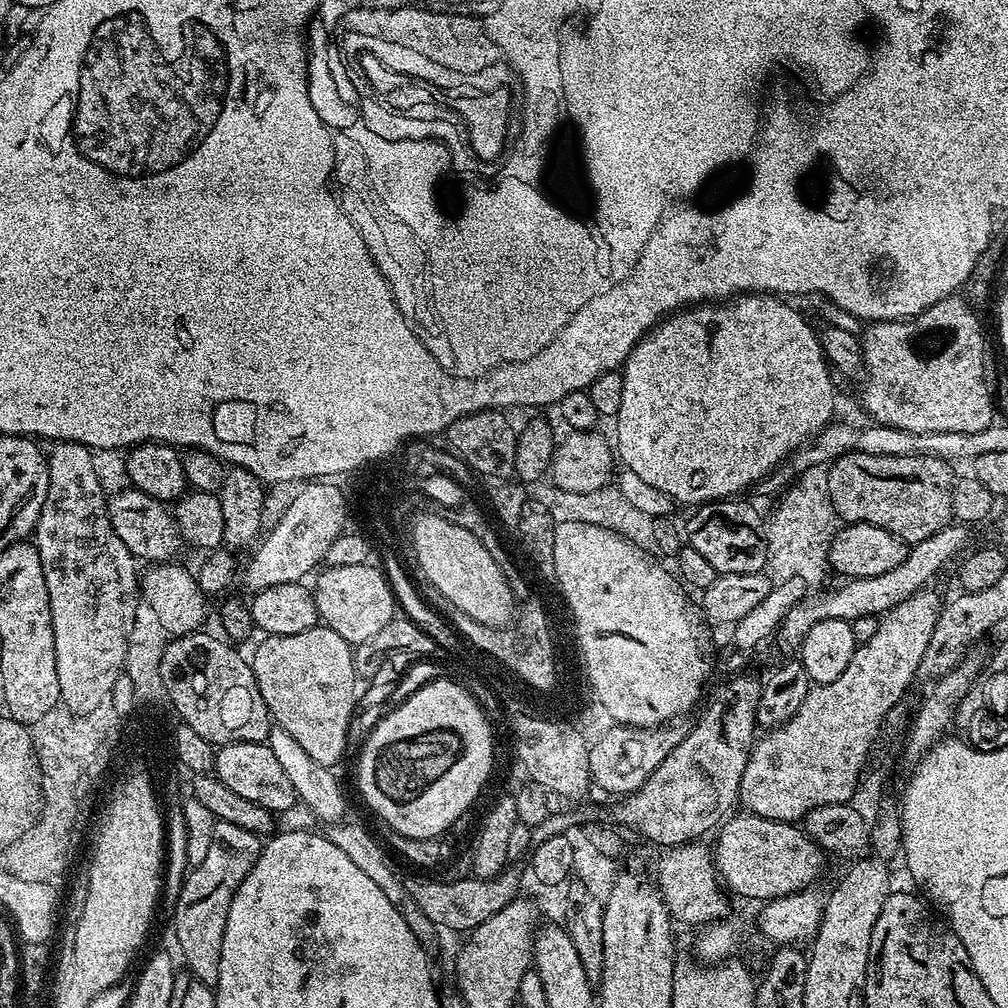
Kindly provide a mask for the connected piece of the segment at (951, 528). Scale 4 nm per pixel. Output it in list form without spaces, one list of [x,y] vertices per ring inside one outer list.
[[[959,522],[947,524],[938,534],[930,534],[930,538],[922,538],[922,542],[909,547],[906,558],[902,558],[894,570],[886,570],[886,574],[858,576],[843,581],[841,588],[833,592],[816,592],[805,595],[803,600],[784,613],[783,623],[779,625],[780,644],[784,648],[799,649],[806,636],[806,630],[814,626],[814,622],[822,622],[826,618],[838,618],[849,622],[863,616],[879,617],[889,612],[898,602],[910,598],[925,587],[931,576],[936,575],[962,548],[967,549],[969,529]]]

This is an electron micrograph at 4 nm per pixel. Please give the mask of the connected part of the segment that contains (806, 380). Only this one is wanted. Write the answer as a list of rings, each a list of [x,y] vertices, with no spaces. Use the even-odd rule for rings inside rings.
[[[753,290],[747,294],[741,294],[735,298],[729,298],[720,303],[705,302],[703,304],[685,307],[683,310],[677,310],[671,313],[667,318],[661,320],[659,324],[655,324],[650,331],[645,333],[634,348],[630,350],[630,354],[625,358],[622,365],[622,375],[624,378],[624,381],[622,382],[622,406],[618,410],[616,417],[614,417],[614,424],[616,424],[616,440],[614,436],[614,448],[618,453],[619,463],[621,460],[621,465],[623,465],[624,468],[634,470],[634,474],[638,474],[638,478],[642,478],[644,481],[650,482],[650,486],[655,486],[658,490],[662,490],[662,494],[666,494],[677,505],[692,504],[691,506],[699,506],[701,504],[711,504],[714,500],[726,500],[739,497],[741,493],[743,493],[740,492],[743,488],[748,488],[751,484],[758,483],[760,479],[761,483],[761,481],[763,481],[769,474],[775,473],[776,469],[779,468],[781,464],[785,463],[800,445],[808,443],[817,432],[823,430],[833,419],[832,411],[836,408],[836,392],[832,389],[832,376],[834,377],[834,372],[829,365],[828,357],[824,355],[824,351],[820,345],[817,329],[815,327],[812,329],[811,326],[808,325],[807,318],[804,317],[798,309],[791,308],[787,303],[791,304],[787,299],[781,298],[779,295],[761,294]]]

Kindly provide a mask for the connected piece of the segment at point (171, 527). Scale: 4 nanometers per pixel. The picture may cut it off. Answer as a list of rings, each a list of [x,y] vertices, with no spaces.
[[[133,488],[125,489],[115,495],[112,494],[108,499],[111,525],[118,538],[122,539],[126,548],[139,561],[148,560],[147,563],[150,564],[175,561],[185,547],[175,515],[163,501],[150,498],[144,492]]]

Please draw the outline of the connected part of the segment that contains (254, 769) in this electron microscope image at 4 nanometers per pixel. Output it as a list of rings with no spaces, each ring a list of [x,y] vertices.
[[[234,742],[222,744],[214,752],[214,775],[230,790],[273,814],[288,812],[298,804],[298,797],[290,778],[282,770],[274,750],[265,742]]]

